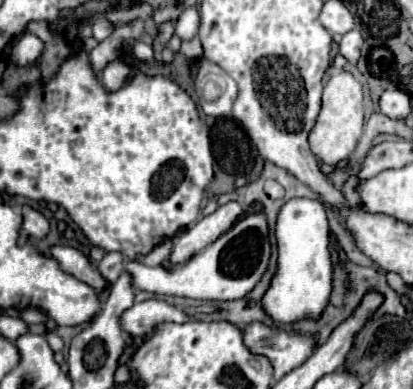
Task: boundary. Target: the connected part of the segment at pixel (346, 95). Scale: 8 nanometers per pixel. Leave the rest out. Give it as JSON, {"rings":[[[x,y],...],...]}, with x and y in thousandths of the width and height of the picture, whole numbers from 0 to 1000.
{"rings":[[[828,183],[818,193],[804,193],[785,224],[780,239],[780,280],[770,296],[770,311],[746,352],[755,393],[770,404],[775,419],[818,424],[823,414],[843,409],[847,393],[862,383],[862,368],[877,347],[881,321],[881,265],[877,265],[877,219],[843,188]]]}

